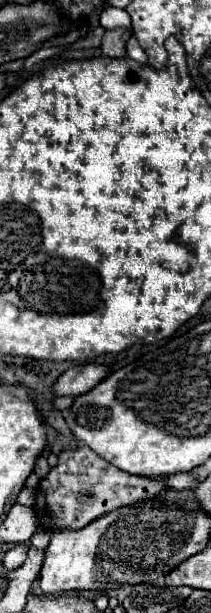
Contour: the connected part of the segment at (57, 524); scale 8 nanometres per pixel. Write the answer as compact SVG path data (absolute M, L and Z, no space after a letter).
M79 445L79 461L77 449L69 447L59 453L59 463L49 469L49 473L39 481L35 489L33 509L37 513L39 527L45 531L79 531L101 515L107 515L121 507L131 507L141 501L153 501L165 491L169 491L169 487L161 479L125 473L101 459L89 447Z

